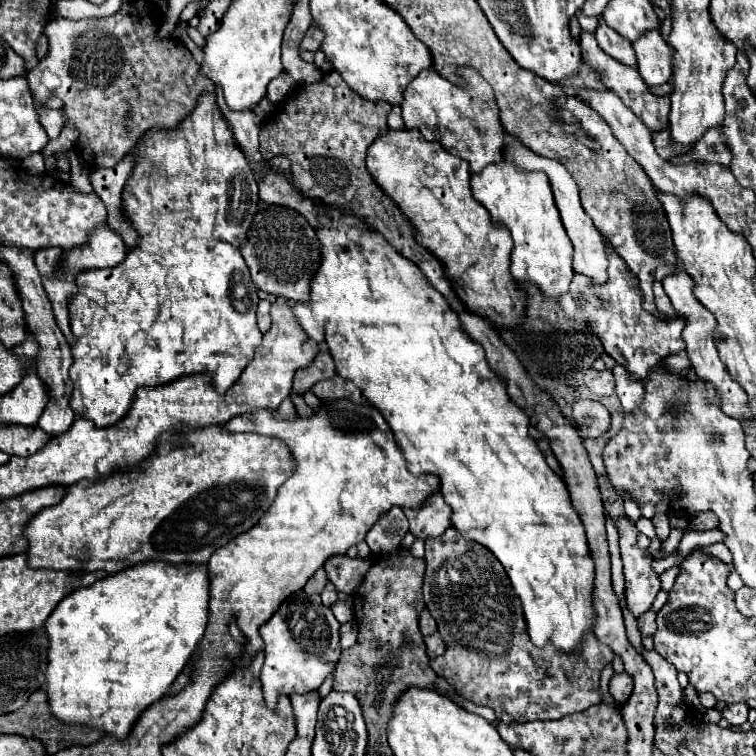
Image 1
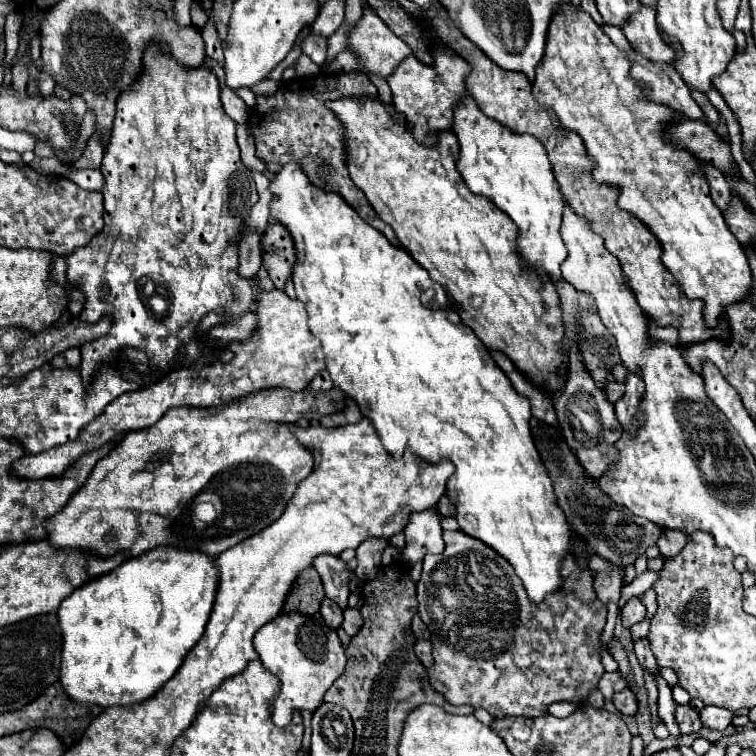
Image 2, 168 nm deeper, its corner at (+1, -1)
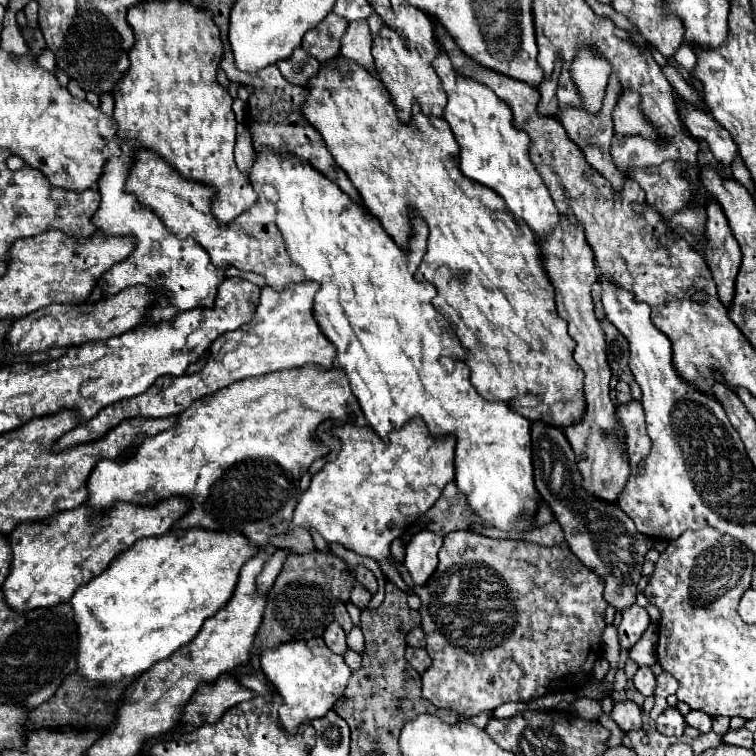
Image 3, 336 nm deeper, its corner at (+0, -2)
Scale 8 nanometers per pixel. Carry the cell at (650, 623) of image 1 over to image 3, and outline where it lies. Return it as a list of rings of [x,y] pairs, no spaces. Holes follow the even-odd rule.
[[[640,667],[634,675],[634,687],[644,695],[652,695],[654,693],[654,681],[656,681],[656,675],[652,673],[650,667]]]

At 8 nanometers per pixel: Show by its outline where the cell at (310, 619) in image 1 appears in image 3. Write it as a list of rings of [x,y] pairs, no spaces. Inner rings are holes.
[[[322,639],[278,645],[278,649],[270,649],[270,653],[262,653],[260,667],[282,695],[284,703],[280,707],[280,723],[290,735],[294,735],[302,723],[322,719],[342,697],[346,683],[352,675],[344,659],[330,653],[330,649],[326,649],[326,643]]]

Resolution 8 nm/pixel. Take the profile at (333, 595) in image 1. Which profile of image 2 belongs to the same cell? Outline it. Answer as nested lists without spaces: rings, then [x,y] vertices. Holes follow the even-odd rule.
[[[325,598],[321,602],[321,616],[331,628],[337,628],[343,622],[343,610],[331,598]]]

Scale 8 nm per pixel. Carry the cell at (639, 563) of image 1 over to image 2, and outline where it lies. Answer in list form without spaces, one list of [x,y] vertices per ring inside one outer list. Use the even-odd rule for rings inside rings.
[[[633,596],[633,598],[623,606],[623,610],[621,610],[623,626],[625,626],[625,628],[631,628],[633,624],[641,622],[641,620],[645,618],[645,614],[647,614],[647,610],[645,610],[641,598],[639,598],[639,596]]]

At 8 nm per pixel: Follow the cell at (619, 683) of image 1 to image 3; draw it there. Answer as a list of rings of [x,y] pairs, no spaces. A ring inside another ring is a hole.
[[[622,701],[616,703],[612,709],[612,721],[622,729],[622,731],[634,731],[634,729],[642,729],[642,711],[636,703],[632,701]]]

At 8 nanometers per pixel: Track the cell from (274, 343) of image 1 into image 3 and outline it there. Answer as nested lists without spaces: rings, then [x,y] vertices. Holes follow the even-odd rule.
[[[316,281],[294,283],[282,291],[274,291],[272,287],[262,287],[262,297],[260,297],[260,305],[256,309],[254,321],[250,321],[246,327],[236,329],[232,333],[226,333],[214,341],[214,343],[234,343],[234,351],[228,351],[222,357],[210,355],[204,369],[196,375],[158,377],[158,381],[146,393],[142,393],[138,397],[122,399],[114,405],[108,405],[96,417],[78,425],[74,431],[66,433],[54,445],[54,449],[60,451],[60,449],[70,447],[70,445],[96,441],[102,435],[106,435],[112,427],[116,427],[122,419],[170,417],[170,415],[184,413],[196,399],[212,395],[218,389],[228,387],[228,385],[232,385],[240,379],[246,379],[246,377],[266,375],[272,371],[282,371],[282,369],[292,369],[292,367],[302,367],[308,363],[332,369],[336,349],[334,349],[334,345],[330,345],[330,341],[324,337],[318,323],[314,321],[314,295],[316,295],[316,291],[318,291]],[[244,329],[250,329],[250,333]],[[258,335],[262,335],[262,339],[256,339]]]

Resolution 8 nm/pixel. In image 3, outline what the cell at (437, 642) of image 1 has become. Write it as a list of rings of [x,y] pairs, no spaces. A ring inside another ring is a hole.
[[[408,647],[406,649],[406,661],[410,661],[410,665],[418,671],[418,673],[424,673],[430,665],[430,657],[424,649],[414,649],[414,647]]]

